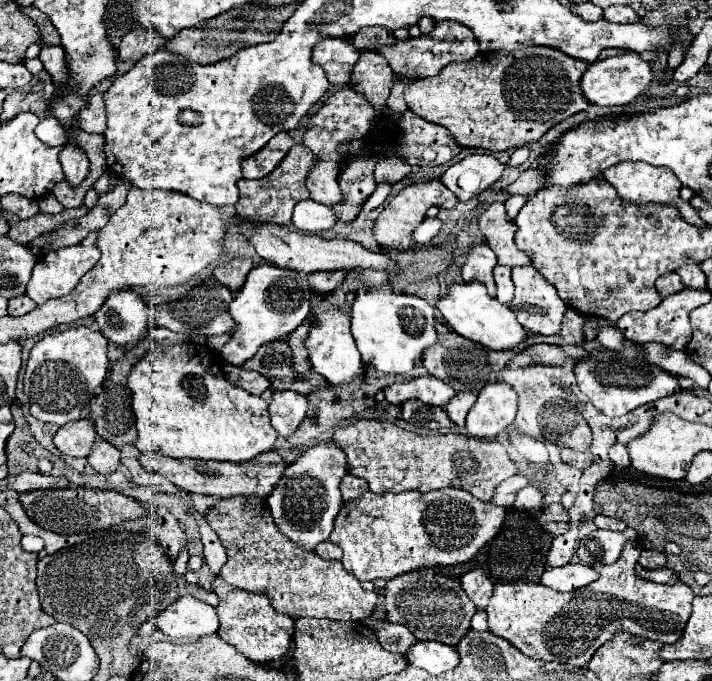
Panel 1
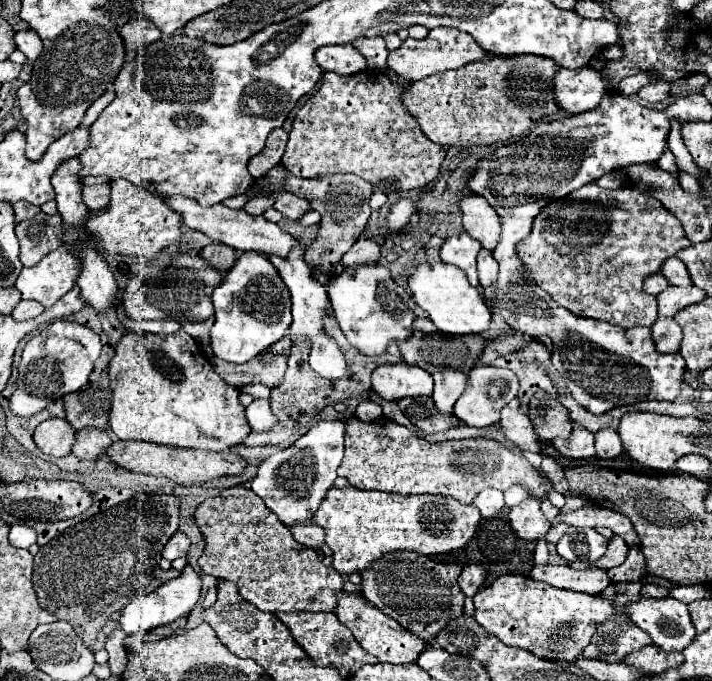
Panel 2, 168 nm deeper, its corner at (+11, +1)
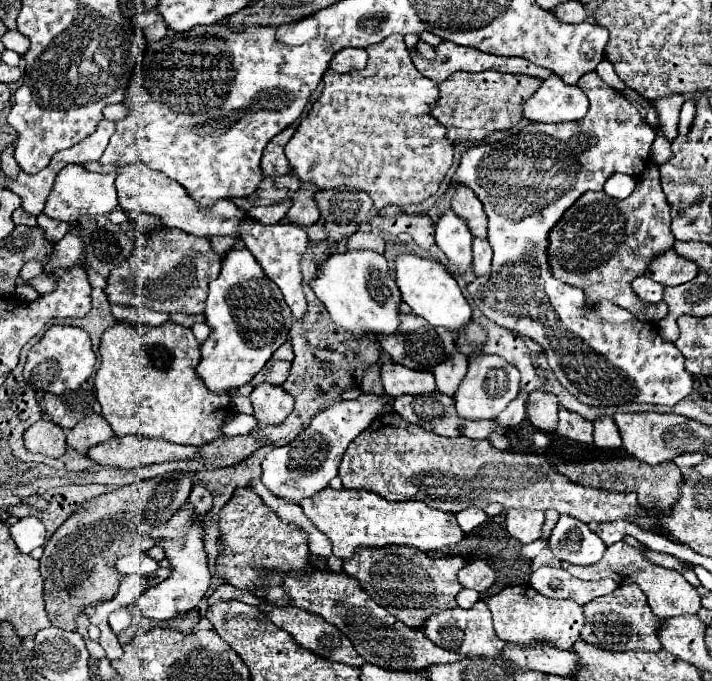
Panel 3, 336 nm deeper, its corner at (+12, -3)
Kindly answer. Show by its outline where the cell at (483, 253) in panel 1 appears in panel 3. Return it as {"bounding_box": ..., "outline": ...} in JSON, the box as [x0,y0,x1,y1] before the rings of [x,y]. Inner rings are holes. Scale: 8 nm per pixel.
{"bounding_box":[436,211,472,273],"outline":[[[444,211],[436,221],[436,245],[450,259],[452,269],[466,273],[472,269],[472,233],[454,211]]]}

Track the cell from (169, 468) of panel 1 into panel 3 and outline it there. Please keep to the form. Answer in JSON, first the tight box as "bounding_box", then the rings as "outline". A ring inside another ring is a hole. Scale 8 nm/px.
{"bounding_box":[86,435,196,469],"outline":[[[126,435],[126,437],[108,439],[96,447],[90,447],[86,455],[100,465],[134,469],[140,465],[192,459],[196,457],[196,447],[174,445],[162,439],[144,437],[144,435]]]}

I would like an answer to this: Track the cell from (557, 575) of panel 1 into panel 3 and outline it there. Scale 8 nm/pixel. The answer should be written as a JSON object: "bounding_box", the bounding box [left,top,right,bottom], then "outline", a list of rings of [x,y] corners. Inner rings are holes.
{"bounding_box":[530,567,618,605],"outline":[[[540,567],[530,575],[530,587],[540,595],[552,599],[572,599],[578,605],[586,605],[600,595],[612,593],[618,585],[612,579],[600,581],[582,581],[572,577],[566,569],[556,567]]]}

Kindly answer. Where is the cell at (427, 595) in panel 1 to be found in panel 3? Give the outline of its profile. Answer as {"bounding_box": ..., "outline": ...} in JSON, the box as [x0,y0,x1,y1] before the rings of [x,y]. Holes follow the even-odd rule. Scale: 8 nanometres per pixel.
{"bounding_box":[342,547,464,629],"outline":[[[374,547],[372,551],[358,551],[352,559],[344,559],[342,571],[356,577],[362,589],[398,621],[418,629],[430,615],[456,607],[454,597],[462,589],[456,575],[462,567],[464,559],[460,555],[430,559],[428,553],[416,551],[416,547]]]}

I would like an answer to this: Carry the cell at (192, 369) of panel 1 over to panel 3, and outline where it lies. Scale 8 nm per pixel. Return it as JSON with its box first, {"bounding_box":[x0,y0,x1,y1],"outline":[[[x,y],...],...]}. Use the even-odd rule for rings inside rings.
{"bounding_box":[94,321,232,447],"outline":[[[118,321],[108,327],[100,339],[100,367],[94,377],[96,399],[102,405],[102,415],[108,419],[112,431],[118,437],[124,435],[148,435],[160,437],[170,443],[200,447],[222,435],[220,425],[226,415],[232,413],[232,401],[228,395],[214,395],[196,377],[196,365],[200,361],[200,343],[192,335],[192,329],[166,321],[160,327],[136,325]]]}

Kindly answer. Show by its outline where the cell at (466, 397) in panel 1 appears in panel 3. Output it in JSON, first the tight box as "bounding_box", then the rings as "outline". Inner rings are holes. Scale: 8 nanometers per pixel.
{"bounding_box":[432,351,468,395],"outline":[[[456,351],[456,355],[452,355],[452,359],[446,359],[444,363],[438,363],[432,373],[436,377],[436,385],[438,391],[444,395],[454,395],[460,381],[464,379],[468,367],[468,357],[460,351]]]}

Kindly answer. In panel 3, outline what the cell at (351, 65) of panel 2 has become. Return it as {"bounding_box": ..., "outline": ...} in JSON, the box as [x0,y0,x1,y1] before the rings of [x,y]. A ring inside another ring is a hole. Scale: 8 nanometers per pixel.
{"bounding_box":[330,49,368,73],"outline":[[[342,49],[330,61],[330,69],[336,73],[350,73],[354,69],[364,69],[368,63],[366,49]]]}

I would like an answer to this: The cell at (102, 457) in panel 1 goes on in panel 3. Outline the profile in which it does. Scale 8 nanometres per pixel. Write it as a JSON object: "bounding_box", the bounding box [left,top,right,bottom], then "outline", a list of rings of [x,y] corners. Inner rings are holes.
{"bounding_box":[66,413,114,453],"outline":[[[92,413],[80,419],[80,423],[68,431],[66,443],[78,453],[86,453],[90,447],[104,443],[106,439],[112,439],[112,437],[114,437],[114,431],[108,425],[108,421],[102,415]]]}

